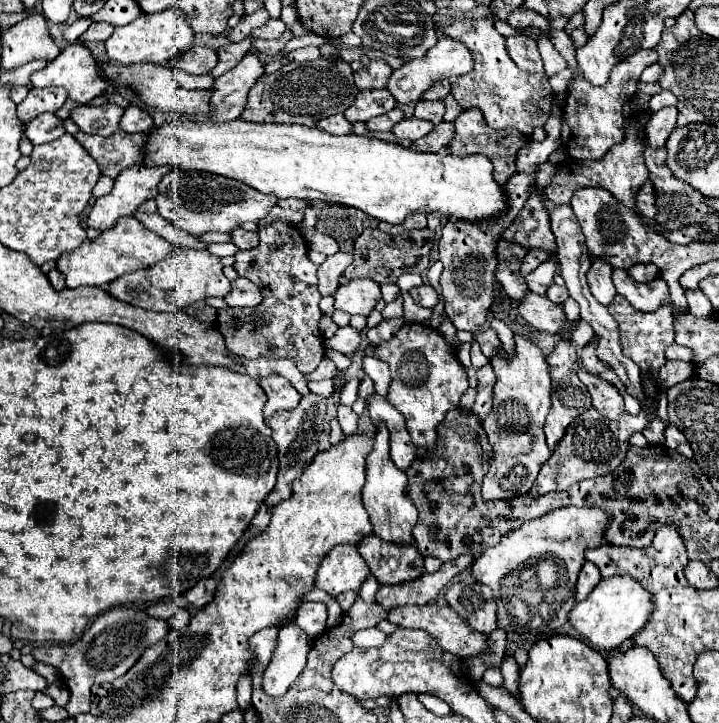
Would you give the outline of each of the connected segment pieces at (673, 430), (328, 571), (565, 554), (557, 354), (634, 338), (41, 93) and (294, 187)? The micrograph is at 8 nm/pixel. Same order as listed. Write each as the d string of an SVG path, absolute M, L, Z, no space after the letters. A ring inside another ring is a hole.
M669 425L669 427L665 429L665 445L667 445L669 449L675 449L677 453L681 453L681 455L687 457L687 459L693 457L687 439L683 437L683 433L679 433L679 429L677 429L675 425Z
M337 545L321 561L315 577L315 587L337 597L345 591L359 591L369 577L369 567L359 555L357 547Z
M561 507L523 523L515 533L505 533L499 545L475 559L473 577L493 591L499 627L507 631L509 641L531 647L539 639L561 633L575 605L575 583L585 563L585 551L603 543L609 525L611 513L601 507Z
M561 339L555 349L551 351L551 355L547 357L549 363L549 373L551 373L551 409L545 421L545 435L547 435L547 445L549 449L555 449L555 445L561 441L561 437L565 435L565 429L569 427L569 423L579 417L583 411L591 409L591 395L587 391L587 387L579 381L577 371L579 371L579 357L577 357L577 347L571 345L571 341Z
M615 295L613 303L609 305L609 313L619 323L621 345L623 345L623 351L627 353L627 357L631 357L641 367L641 371L645 371L645 369L659 371L659 367L665 365L665 349L669 345L673 345L673 319L671 319L669 307L661 307L655 313L639 315L625 297Z
M63 87L32 88L25 100L17 105L17 116L22 122L29 122L41 113L55 113L63 107L65 99L67 91Z
M235 119L235 121L225 121L225 123L213 123L213 121L171 121L165 123L161 127L155 127L149 133L149 139L145 143L145 165L171 165L175 169L181 171L205 171L205 173L213 173L213 175L223 175L235 181L241 181L253 189L257 189L259 193L271 193L277 199L289 199L289 197L297 197L303 201L325 201L325 203L337 203L337 205L347 205L347 207L355 207L359 211L363 211L365 215L371 215L379 221L391 223L391 225L399 225L405 221L407 215L421 211L421 213L443 213L447 219L459 219L459 221L469 221L469 223L479 223L485 219L497 219L501 215L505 215L509 211L509 203L507 203L507 193L505 189L495 181L493 177L493 163L489 157L485 155L467 155L467 157L455 157L451 153L439 155L439 153L421 153L415 151L411 147L403 147L399 143L387 143L387 141L379 141L373 137L359 137L359 135L331 135L325 133L319 127L305 127L305 125L279 125L279 123L249 123L243 119Z

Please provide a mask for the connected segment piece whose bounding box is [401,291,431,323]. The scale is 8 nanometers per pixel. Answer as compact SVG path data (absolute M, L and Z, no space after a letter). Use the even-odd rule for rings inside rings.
M401 291L401 299L403 299L403 319L405 321L413 321L413 323L423 323L423 321L427 321L429 317L431 317L431 311L429 309L423 309L423 307L419 307L413 299L411 299L411 295L409 295L409 291Z

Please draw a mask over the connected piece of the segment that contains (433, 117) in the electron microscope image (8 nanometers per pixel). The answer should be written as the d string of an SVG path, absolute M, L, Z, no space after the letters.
M421 99L415 107L415 117L431 121L433 125L439 125L443 121L443 113L445 113L445 105L441 101L425 101Z

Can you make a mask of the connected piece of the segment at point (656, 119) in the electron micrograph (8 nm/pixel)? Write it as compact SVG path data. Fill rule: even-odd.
M667 107L667 109L661 109L659 113L653 113L645 127L651 145L663 147L667 137L675 129L675 123L677 123L677 107Z

